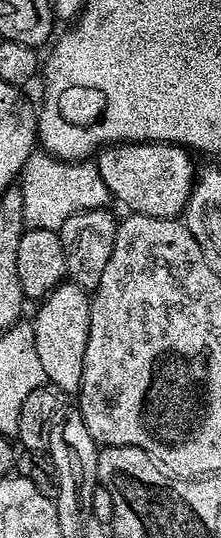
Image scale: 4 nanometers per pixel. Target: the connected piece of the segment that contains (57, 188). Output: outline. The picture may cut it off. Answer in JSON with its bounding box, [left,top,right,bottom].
[21,151,112,229]

